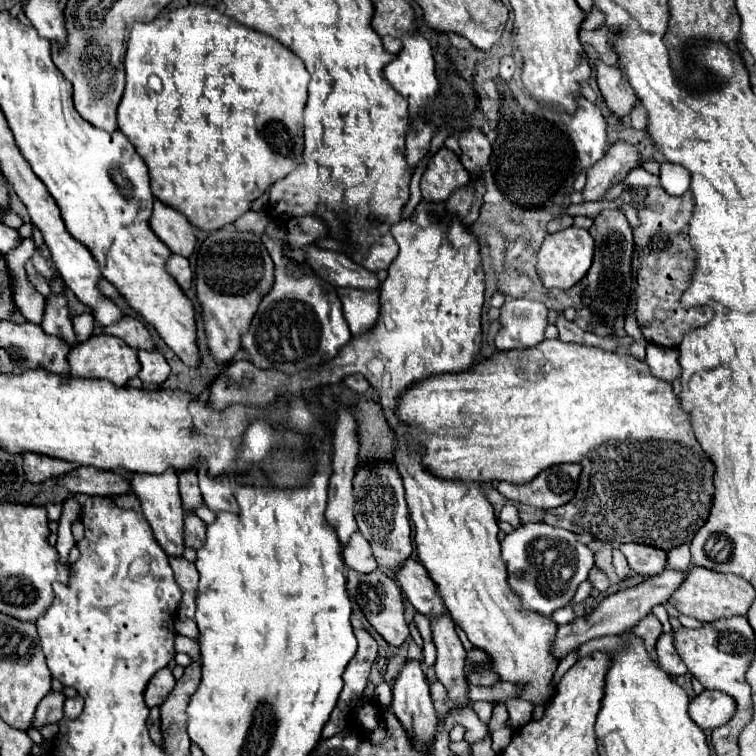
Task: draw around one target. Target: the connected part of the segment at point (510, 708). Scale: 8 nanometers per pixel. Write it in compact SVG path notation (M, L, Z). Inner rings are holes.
M511 698L505 702L507 712L509 712L509 724L513 730L525 726L531 720L531 712L533 712L533 704L527 704L525 700L517 700Z

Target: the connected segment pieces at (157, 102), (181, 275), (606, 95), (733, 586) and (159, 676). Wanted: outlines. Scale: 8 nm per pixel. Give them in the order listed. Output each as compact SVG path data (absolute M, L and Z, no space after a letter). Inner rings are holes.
M185 6L177 8L165 16L155 18L153 22L135 22L131 28L131 38L127 42L125 54L125 72L127 72L127 86L121 98L117 120L119 130L135 144L135 150L141 154L149 168L151 178L151 192L153 196L169 208L185 214L185 218L201 228L201 230L217 230L227 224L233 224L239 216L243 216L251 204L263 196L273 182L291 174L303 160L303 108L307 104L307 84L309 72L305 64L289 50L283 48L275 38L265 36L263 32L251 30L237 20L231 20L225 14L219 14L211 6Z
M173 254L173 256L169 258L167 268L169 268L171 276L177 280L177 284L187 292L187 290L191 288L191 282L193 282L193 274L191 274L191 268L189 268L187 258Z
M597 60L595 64L597 64L597 84L603 100L617 118L627 118L633 106L637 104L633 88L629 86L627 80L623 80L623 72L617 66L607 66L601 60Z
M697 566L687 574L685 582L679 586L679 590L671 596L669 602L685 616L693 616L701 622L713 622L719 618L747 614L753 600L755 600L755 592L747 580L739 580L739 576L721 574Z
M161 668L153 678L151 682L147 684L147 690L145 690L145 704L149 708L153 706L159 706L165 696L169 696L169 692L173 690L173 684L175 684L175 678L171 674L169 668Z

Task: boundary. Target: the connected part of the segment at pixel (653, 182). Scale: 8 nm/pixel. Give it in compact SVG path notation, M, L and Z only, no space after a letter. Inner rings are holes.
M643 168L631 170L623 182L627 182L627 186L645 186L645 188L659 186L659 178L653 176L653 174L649 174L649 172L645 172Z

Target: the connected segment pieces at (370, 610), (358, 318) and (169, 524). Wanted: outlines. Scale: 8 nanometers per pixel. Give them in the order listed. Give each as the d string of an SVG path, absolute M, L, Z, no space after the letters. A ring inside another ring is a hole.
M347 570L347 592L359 604L359 608L363 610L369 624L383 636L383 640L389 646L397 648L409 638L409 628L407 628L407 622L403 620L401 590L399 590L397 582L391 580L387 574L383 574L381 570L373 572L373 574L357 574L355 570Z
M339 290L343 314L353 336L367 332L379 316L379 294L363 290Z
M169 468L169 472L163 474L131 474L129 476L133 492L137 494L137 498L141 500L141 510L145 514L145 518L149 520L155 540L161 546L163 552L167 552L167 556L183 556L183 506L181 506L181 498L179 498L179 490L177 490L177 474L173 474L173 468Z

